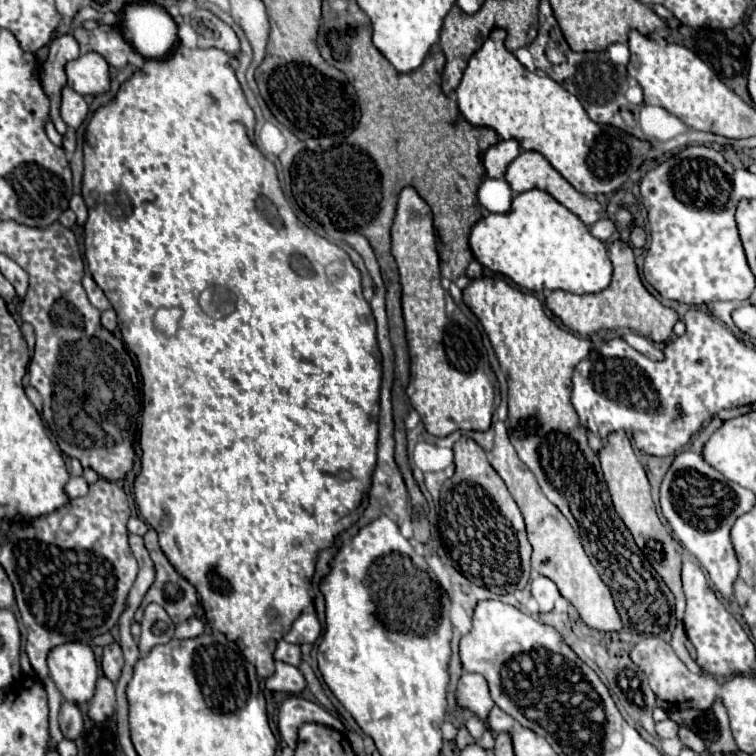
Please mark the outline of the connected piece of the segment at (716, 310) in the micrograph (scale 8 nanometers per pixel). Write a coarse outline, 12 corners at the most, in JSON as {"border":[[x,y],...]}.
{"border":[[708,302],[712,316],[722,320],[738,338],[742,332],[734,326],[730,314],[740,302]]}

